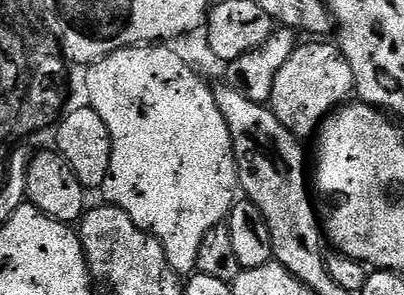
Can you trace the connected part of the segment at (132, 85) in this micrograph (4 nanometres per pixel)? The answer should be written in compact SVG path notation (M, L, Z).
M137 46L135 48L123 48L109 56L103 56L95 64L87 69L84 76L84 88L88 91L87 103L106 122L106 130L110 130L110 170L102 189L103 199L116 208L126 210L130 218L134 218L134 226L146 230L166 250L166 262L175 270L177 276L187 278L196 272L198 262L198 250L202 247L202 237L206 235L206 230L214 230L214 226L225 223L226 217L232 211L233 204L238 199L238 185L236 182L236 159L232 149L232 139L230 130L226 126L226 118L222 118L222 110L218 110L216 96L213 89L208 89L208 84L179 56L176 52L171 52L168 46Z

